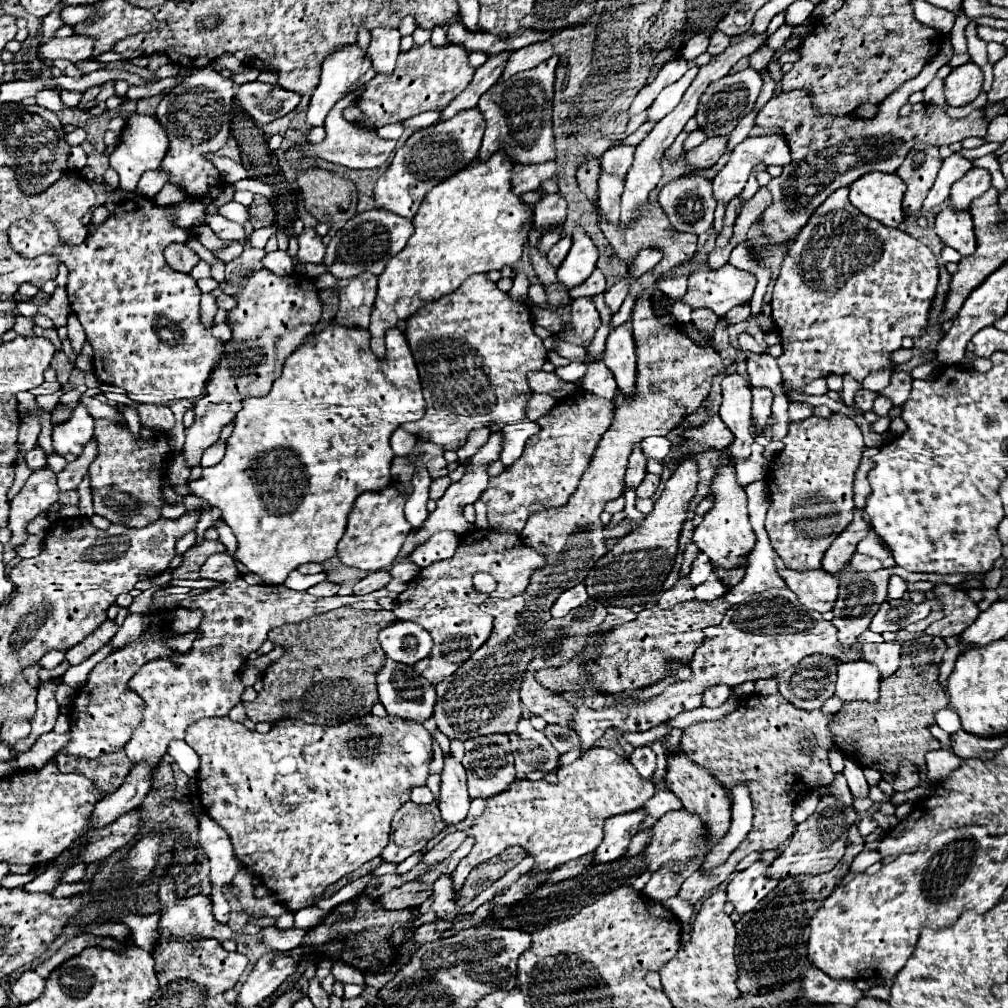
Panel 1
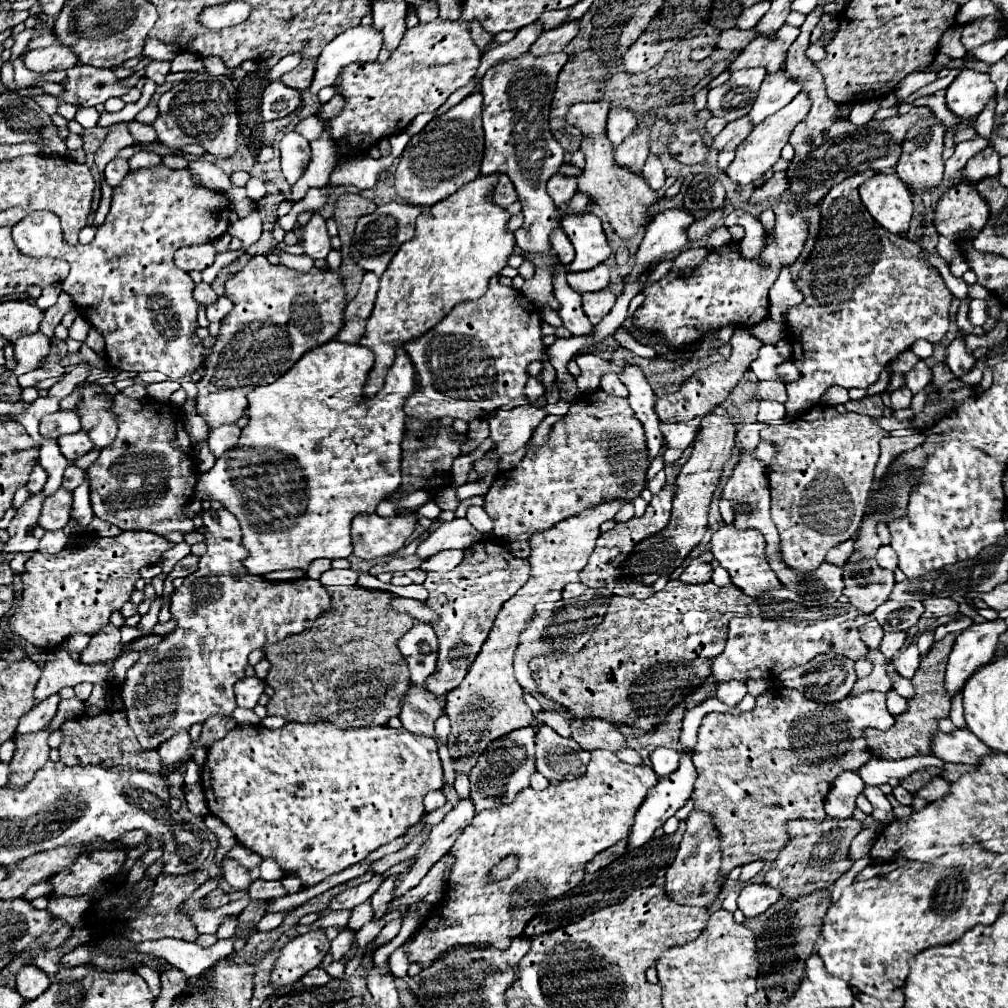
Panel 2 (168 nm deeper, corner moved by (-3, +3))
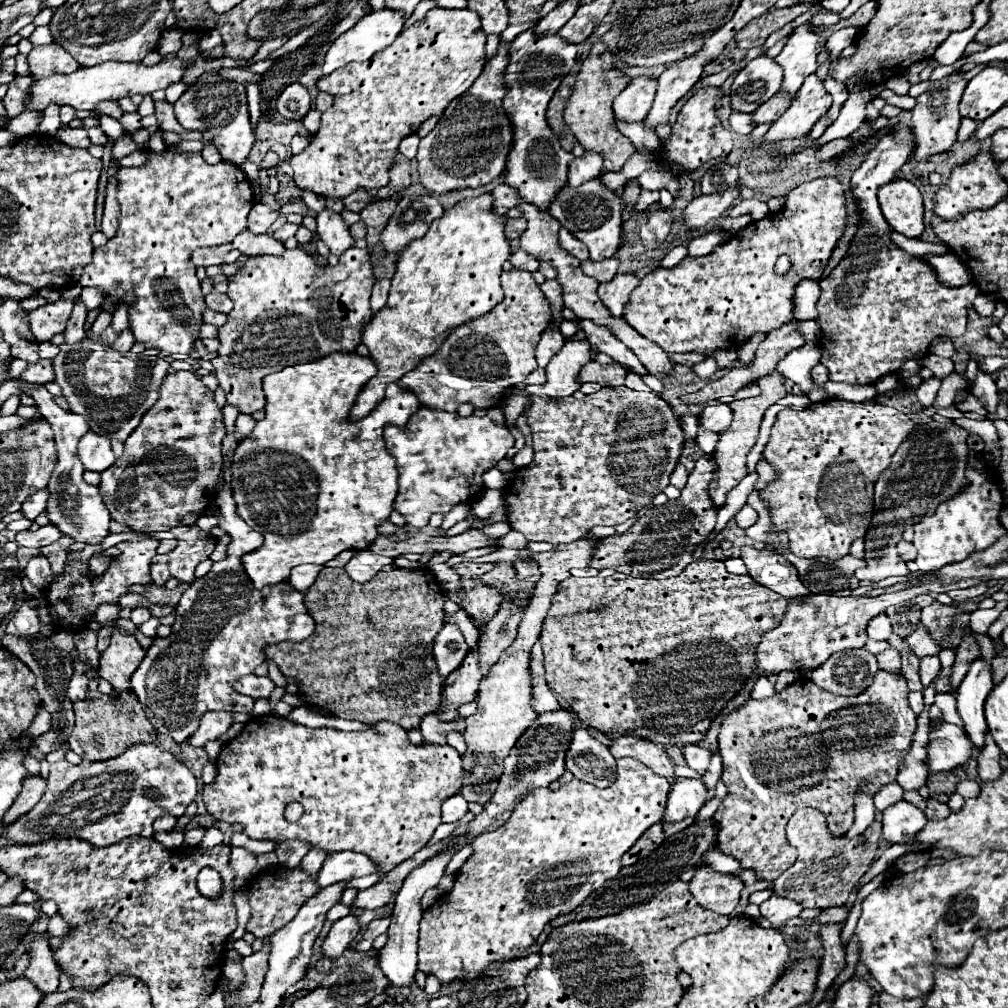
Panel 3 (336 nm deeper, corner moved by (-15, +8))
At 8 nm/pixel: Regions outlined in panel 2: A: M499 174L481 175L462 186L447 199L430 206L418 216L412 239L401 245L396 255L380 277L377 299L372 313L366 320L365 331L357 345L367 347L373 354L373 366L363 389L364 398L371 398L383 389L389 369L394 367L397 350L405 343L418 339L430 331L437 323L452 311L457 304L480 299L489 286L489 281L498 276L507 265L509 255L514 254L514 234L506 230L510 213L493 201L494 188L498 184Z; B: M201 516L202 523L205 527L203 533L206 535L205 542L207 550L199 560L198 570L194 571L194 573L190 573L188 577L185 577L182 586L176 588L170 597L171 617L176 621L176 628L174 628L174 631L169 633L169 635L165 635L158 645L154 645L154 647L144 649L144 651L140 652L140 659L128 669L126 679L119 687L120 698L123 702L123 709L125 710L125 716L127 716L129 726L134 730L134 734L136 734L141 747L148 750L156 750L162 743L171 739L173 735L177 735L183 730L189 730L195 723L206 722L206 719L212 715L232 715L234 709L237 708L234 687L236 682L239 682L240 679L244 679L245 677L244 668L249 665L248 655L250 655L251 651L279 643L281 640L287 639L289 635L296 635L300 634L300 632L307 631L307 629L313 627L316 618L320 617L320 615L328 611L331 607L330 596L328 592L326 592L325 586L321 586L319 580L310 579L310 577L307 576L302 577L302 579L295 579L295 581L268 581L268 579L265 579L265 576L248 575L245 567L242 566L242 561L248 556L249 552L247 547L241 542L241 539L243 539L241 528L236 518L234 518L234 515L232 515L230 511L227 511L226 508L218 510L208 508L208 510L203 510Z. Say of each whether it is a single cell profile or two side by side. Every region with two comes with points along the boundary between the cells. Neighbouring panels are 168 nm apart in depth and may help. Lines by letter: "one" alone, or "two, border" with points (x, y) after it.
A: one
B: one

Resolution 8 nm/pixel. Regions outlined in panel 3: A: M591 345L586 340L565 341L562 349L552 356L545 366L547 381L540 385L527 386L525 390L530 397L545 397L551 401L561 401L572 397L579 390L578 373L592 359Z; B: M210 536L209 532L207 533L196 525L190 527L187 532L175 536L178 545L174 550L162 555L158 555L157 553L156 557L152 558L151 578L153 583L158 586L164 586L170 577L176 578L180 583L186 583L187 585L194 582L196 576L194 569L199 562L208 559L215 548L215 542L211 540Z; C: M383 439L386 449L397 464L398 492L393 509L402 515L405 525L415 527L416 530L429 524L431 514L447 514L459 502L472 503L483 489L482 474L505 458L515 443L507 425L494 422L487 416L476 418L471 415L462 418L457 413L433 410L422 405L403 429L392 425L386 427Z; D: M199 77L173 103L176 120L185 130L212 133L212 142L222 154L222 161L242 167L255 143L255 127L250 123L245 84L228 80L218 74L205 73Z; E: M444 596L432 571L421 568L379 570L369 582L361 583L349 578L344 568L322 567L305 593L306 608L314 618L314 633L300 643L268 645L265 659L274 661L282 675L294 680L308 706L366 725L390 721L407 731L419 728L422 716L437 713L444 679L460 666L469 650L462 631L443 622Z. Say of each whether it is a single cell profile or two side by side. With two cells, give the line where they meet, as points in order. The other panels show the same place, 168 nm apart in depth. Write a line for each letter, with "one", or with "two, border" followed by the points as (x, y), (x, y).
A: one
B: one
C: one
D: one
E: two, border (445, 623), (435, 634), (432, 642), (432, 660), (436, 666), (437, 673), (443, 679)

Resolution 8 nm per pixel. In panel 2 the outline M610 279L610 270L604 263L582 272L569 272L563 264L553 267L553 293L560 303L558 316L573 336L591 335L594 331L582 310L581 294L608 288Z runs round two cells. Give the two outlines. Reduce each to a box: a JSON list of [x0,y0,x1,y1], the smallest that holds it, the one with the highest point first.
[[567,263,611,293],[553,264,594,336]]

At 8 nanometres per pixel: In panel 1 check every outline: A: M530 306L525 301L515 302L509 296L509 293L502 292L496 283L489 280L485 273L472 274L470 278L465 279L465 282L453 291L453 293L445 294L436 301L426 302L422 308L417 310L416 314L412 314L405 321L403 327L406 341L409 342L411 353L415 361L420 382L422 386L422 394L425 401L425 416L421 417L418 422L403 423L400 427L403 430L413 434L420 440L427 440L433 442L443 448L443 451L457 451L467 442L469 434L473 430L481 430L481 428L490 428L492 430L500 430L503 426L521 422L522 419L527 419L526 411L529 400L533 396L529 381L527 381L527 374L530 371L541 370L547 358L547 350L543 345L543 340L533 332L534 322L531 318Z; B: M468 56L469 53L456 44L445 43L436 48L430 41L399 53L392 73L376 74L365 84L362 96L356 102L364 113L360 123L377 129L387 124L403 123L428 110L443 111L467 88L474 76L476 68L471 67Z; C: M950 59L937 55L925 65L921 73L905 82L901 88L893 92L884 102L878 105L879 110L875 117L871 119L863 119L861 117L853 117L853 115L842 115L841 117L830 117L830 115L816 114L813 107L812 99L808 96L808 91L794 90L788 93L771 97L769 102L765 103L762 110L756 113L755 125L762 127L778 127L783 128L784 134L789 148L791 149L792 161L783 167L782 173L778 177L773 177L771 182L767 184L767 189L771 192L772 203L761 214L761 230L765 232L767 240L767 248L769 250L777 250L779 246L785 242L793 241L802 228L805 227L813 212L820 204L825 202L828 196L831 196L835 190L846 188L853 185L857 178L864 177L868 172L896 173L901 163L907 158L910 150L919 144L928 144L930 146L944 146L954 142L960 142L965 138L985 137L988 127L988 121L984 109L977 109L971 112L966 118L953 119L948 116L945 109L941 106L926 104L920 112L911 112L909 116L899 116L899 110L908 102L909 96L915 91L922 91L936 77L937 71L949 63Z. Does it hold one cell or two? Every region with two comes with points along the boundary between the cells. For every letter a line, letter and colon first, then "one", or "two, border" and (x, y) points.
A: one
B: one
C: one

